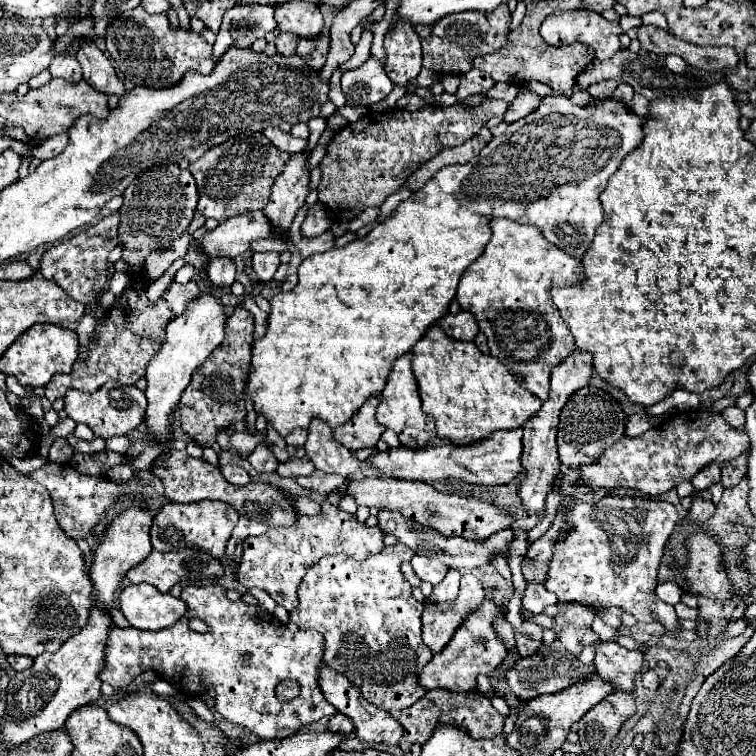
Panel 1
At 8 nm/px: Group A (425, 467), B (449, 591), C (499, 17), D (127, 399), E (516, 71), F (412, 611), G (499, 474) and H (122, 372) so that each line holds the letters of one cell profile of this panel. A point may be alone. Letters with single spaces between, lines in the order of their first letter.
A G
B
C
D
E
F
H

